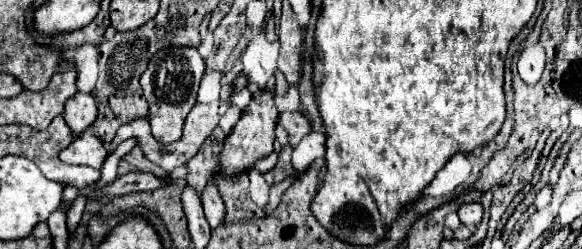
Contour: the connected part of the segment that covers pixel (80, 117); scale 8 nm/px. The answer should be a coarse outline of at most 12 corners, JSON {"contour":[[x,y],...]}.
{"contour":[[77,92],[67,100],[63,118],[83,132],[97,118],[95,96]]}

